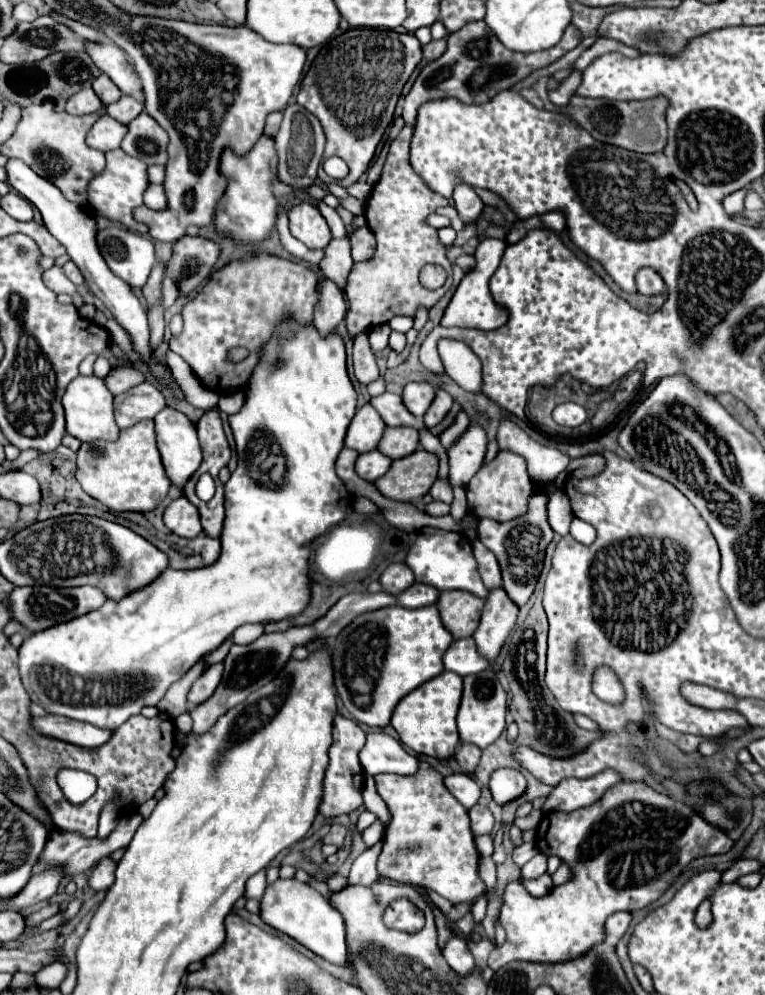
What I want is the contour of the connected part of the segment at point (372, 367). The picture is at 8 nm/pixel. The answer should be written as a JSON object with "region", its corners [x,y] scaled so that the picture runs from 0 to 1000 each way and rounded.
{"region":[[[471,335],[471,339],[463,343],[463,375],[465,381],[476,387],[494,381],[494,367],[489,361],[489,355],[484,353],[482,335]]]}

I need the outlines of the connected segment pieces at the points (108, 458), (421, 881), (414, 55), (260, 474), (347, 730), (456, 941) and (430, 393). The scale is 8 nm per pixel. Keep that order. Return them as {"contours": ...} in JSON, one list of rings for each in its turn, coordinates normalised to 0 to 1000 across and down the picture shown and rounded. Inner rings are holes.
{"contours":[[[[186,423],[157,433],[152,443],[118,443],[102,451],[99,481],[107,491],[149,514],[199,514],[222,491],[204,449],[201,423]]],[[[554,765],[546,777],[536,781],[489,781],[492,795],[512,819],[502,837],[494,877],[523,887],[565,893],[596,910],[633,899],[635,889],[625,879],[627,857],[614,833],[612,815],[583,795],[578,783],[580,781]]],[[[458,29],[431,39],[408,61],[392,83],[392,106],[416,118],[424,136],[426,152],[424,160],[442,156],[458,168],[458,174],[439,182],[430,178],[420,164],[414,179],[422,184],[442,184],[455,188],[465,184],[480,172],[492,148],[512,122],[515,108],[525,93],[528,83],[552,59],[552,45],[539,33],[518,33],[499,29]]],[[[384,323],[363,327],[363,333],[358,335],[358,341],[353,341],[348,351],[342,353],[342,365],[332,371],[332,377],[327,379],[322,399],[324,401],[322,401],[319,409],[314,411],[314,415],[298,419],[303,435],[306,435],[306,441],[308,441],[311,469],[303,475],[301,483],[293,487],[293,493],[295,493],[295,506],[293,506],[295,520],[293,520],[293,530],[290,530],[290,540],[288,540],[288,546],[290,546],[288,562],[282,566],[277,566],[277,570],[261,570],[261,572],[246,572],[246,574],[230,574],[230,572],[220,570],[199,586],[193,586],[186,592],[178,592],[178,594],[167,596],[157,604],[141,602],[125,614],[118,614],[118,616],[112,616],[112,618],[107,618],[102,622],[92,622],[86,626],[76,626],[71,630],[58,632],[58,634],[47,634],[37,642],[31,642],[31,646],[24,652],[24,666],[26,666],[29,686],[31,686],[39,703],[52,707],[63,717],[84,719],[84,721],[112,725],[112,727],[123,727],[123,729],[139,731],[139,733],[154,733],[165,723],[170,723],[173,719],[180,719],[186,711],[207,709],[207,705],[214,701],[217,692],[227,684],[238,682],[238,678],[251,668],[256,668],[267,658],[272,658],[280,652],[285,652],[306,636],[306,632],[314,630],[316,626],[361,626],[361,624],[369,624],[369,622],[376,622],[376,620],[387,620],[387,618],[392,618],[403,610],[403,606],[405,606],[405,578],[403,578],[405,550],[403,548],[413,540],[426,536],[434,528],[442,528],[452,520],[452,512],[460,506],[458,493],[452,491],[447,481],[442,481],[442,477],[437,473],[437,465],[439,465],[442,455],[450,449],[450,439],[452,439],[455,427],[458,427],[458,423],[460,423],[460,419],[465,415],[465,401],[468,401],[468,395],[465,395],[465,391],[463,391],[463,387],[460,387],[458,379],[455,379],[455,373],[452,373],[452,353],[450,353],[447,341],[439,335],[429,337],[426,341],[421,341],[410,329],[395,329],[395,327],[384,325]],[[167,678],[180,678],[180,682],[186,682],[191,686],[191,690],[186,690],[186,698],[180,698],[183,696],[180,688],[188,688],[188,686],[178,684],[178,682],[173,682]],[[97,680],[110,680],[110,684],[118,682],[118,684],[112,684],[112,694],[115,696],[112,694],[107,694],[107,696],[99,694],[99,690],[94,688]],[[118,701],[131,703],[131,707],[144,707],[144,709],[154,709],[157,707],[157,709],[154,711],[144,711],[144,709],[128,711],[128,707],[118,707]]],[[[439,717],[437,721],[437,731],[434,731],[434,749],[431,749],[431,767],[424,779],[424,791],[421,791],[421,805],[416,815],[429,823],[429,821],[442,821],[442,819],[455,819],[465,813],[473,811],[473,791],[476,791],[476,775],[468,765],[468,757],[476,751],[478,737],[468,731],[465,725],[452,723],[450,719]]],[[[591,942],[586,948],[583,948],[583,954],[580,954],[580,962],[586,966],[586,970],[601,980],[601,982],[612,982],[622,972],[622,966],[617,962],[617,958],[612,956],[609,952],[609,946],[604,942]]],[[[533,385],[528,389],[528,397],[525,403],[531,407],[531,411],[541,417],[541,419],[552,419],[557,415],[557,411],[562,409],[565,401],[567,401],[567,389],[559,385]]]]}

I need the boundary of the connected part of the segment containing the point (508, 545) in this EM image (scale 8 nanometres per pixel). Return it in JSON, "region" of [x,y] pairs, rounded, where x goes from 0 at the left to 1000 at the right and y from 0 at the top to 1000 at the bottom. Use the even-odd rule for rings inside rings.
{"region":[[[698,497],[698,502],[693,502],[693,514],[682,522],[669,522],[667,526],[646,526],[643,522],[625,524],[625,542],[648,558],[656,570],[656,590],[677,610],[682,610],[698,594],[708,574],[711,556],[722,540],[724,534],[719,534],[719,528],[714,526],[714,499],[708,497]]]}

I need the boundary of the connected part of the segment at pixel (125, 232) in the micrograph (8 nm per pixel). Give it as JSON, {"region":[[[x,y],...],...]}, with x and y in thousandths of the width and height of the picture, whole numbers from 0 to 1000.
{"region":[[[144,228],[144,230],[128,232],[128,248],[131,248],[133,258],[139,260],[139,264],[146,270],[149,276],[162,280],[173,290],[186,290],[191,286],[196,270],[199,270],[199,266],[204,262],[204,258],[201,258],[201,242],[199,240],[193,240],[191,236],[183,236],[178,232],[170,232],[170,230]]]}

